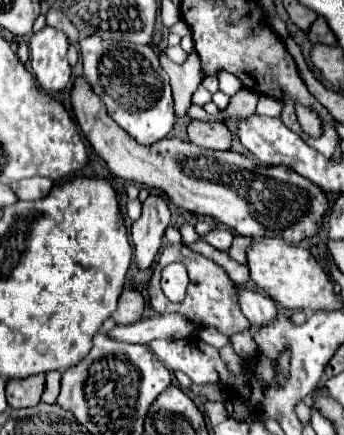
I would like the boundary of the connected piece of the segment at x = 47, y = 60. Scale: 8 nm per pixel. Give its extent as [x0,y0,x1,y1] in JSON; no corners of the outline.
[31,25,71,93]

